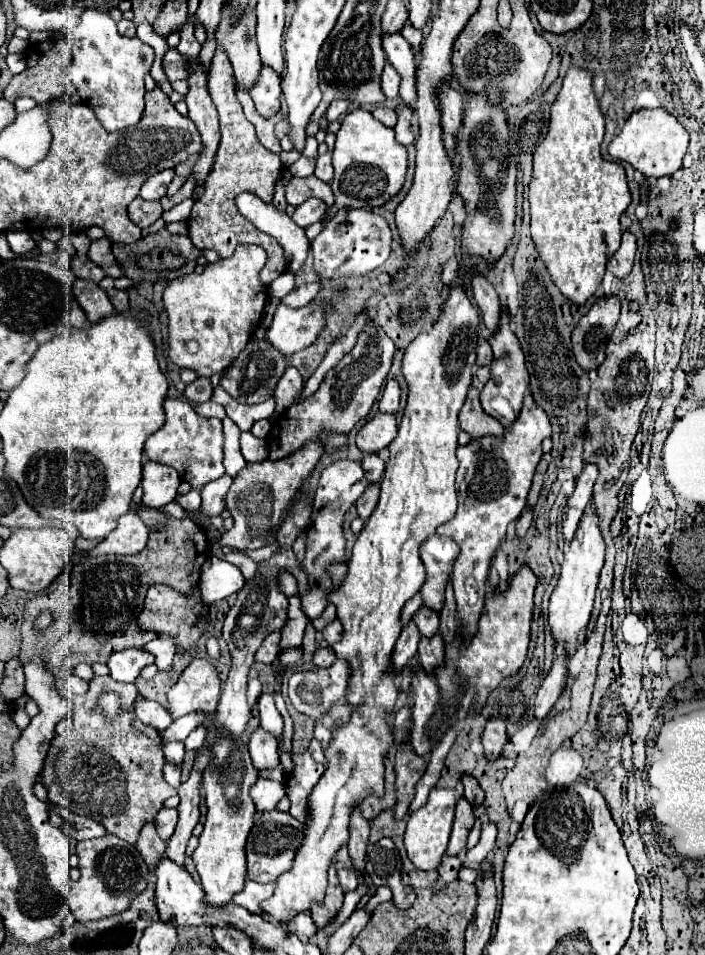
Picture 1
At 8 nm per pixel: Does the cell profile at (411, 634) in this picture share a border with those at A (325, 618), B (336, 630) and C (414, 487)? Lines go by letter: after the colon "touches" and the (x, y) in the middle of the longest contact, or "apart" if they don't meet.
A: apart
B: apart
C: touches (392, 653)

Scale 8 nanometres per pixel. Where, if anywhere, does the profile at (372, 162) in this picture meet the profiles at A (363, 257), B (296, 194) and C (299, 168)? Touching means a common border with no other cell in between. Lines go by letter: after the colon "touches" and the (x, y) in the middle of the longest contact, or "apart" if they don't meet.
A: touches (356, 208)
B: touches (332, 191)
C: apart

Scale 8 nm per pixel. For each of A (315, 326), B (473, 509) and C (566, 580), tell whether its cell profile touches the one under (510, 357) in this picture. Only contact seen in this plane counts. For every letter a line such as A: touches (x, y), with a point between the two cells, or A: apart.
A: apart
B: touches (515, 418)
C: apart

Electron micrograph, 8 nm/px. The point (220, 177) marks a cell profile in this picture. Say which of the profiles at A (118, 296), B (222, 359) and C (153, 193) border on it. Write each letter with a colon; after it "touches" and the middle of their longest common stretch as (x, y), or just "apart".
A: apart
B: touches (264, 263)
C: apart

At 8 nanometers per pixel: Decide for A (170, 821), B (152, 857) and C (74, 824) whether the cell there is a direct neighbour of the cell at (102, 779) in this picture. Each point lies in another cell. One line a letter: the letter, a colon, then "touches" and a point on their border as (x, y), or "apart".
A: touches (157, 812)
B: touches (140, 830)
C: touches (89, 818)

